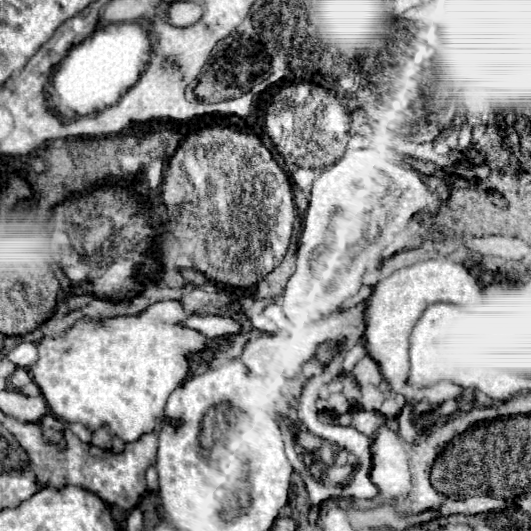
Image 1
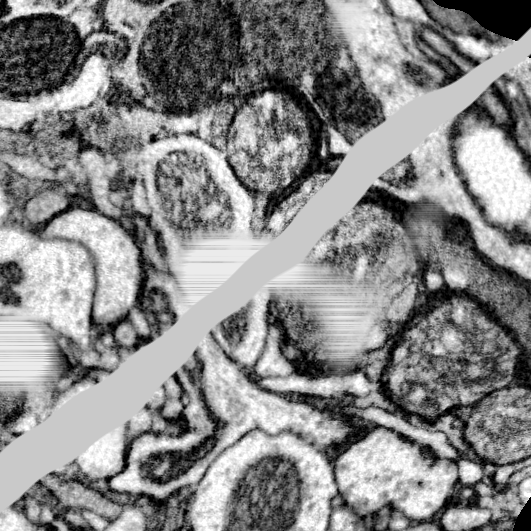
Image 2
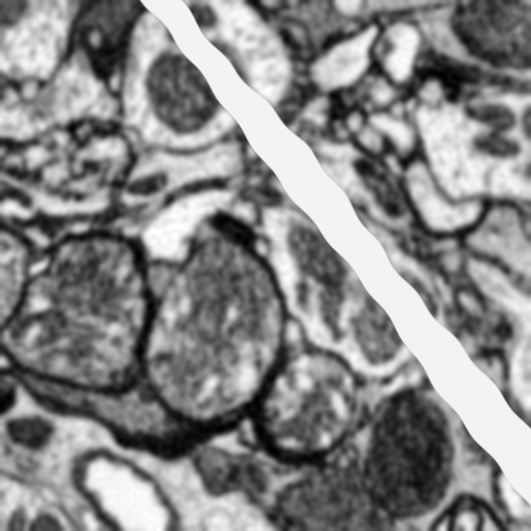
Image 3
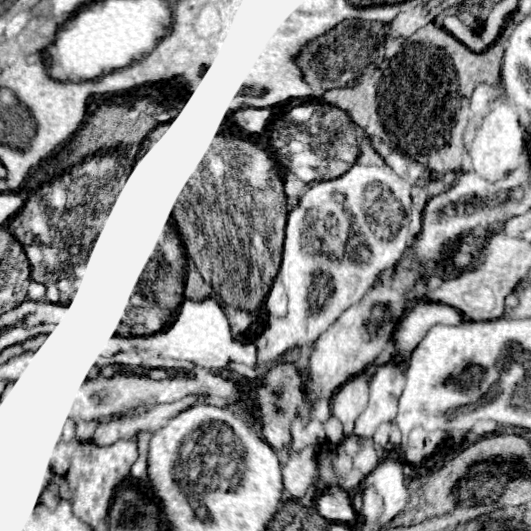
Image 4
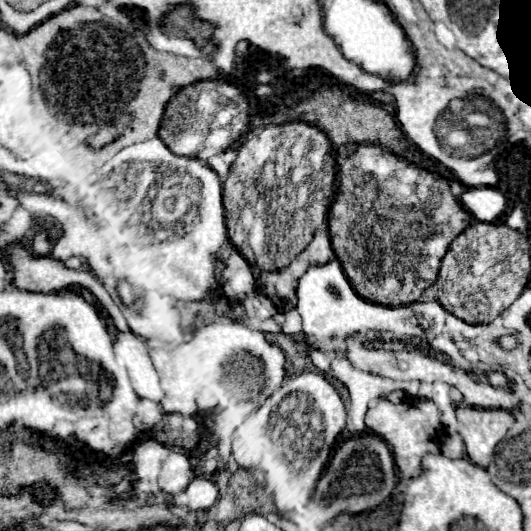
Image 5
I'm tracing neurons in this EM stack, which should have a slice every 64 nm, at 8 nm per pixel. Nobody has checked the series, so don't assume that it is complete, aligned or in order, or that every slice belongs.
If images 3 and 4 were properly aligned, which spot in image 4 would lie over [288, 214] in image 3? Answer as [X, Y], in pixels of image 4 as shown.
[301, 341]

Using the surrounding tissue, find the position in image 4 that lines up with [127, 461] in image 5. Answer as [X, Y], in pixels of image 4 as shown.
[409, 477]

